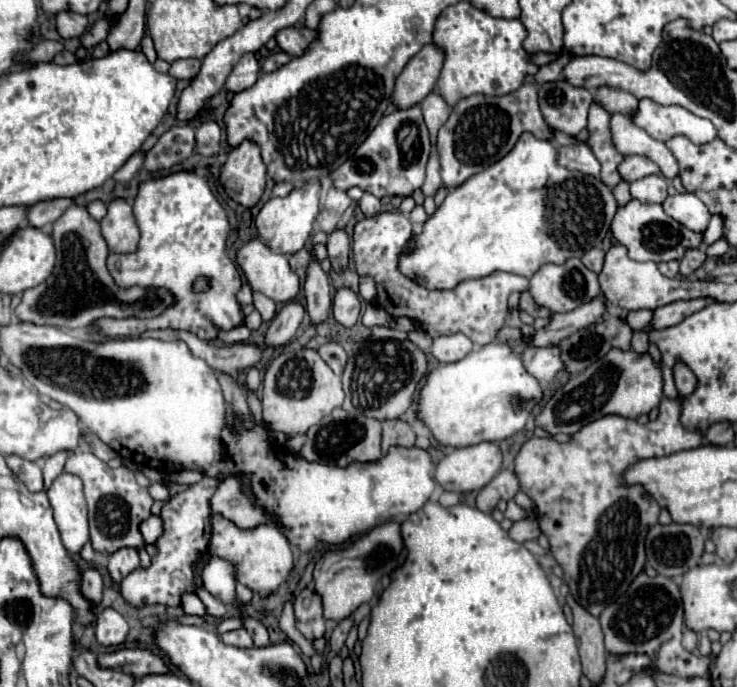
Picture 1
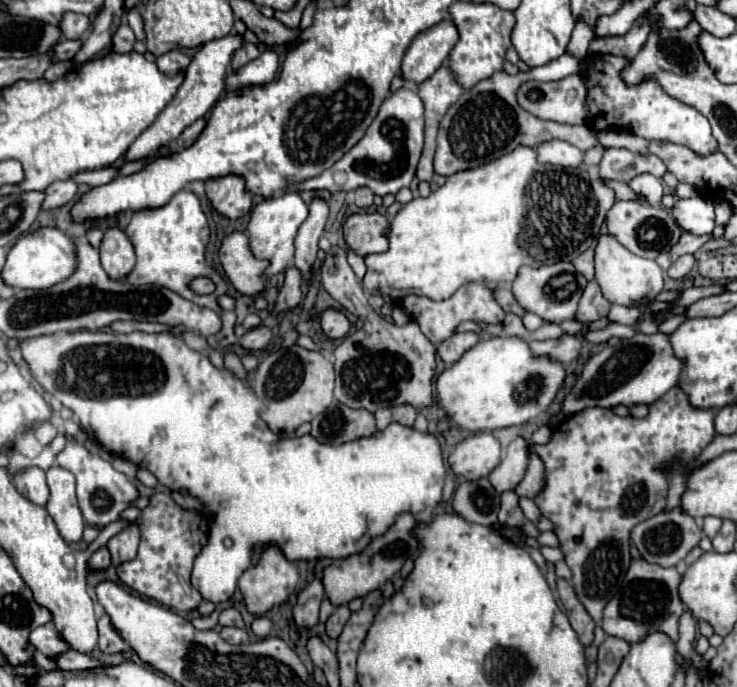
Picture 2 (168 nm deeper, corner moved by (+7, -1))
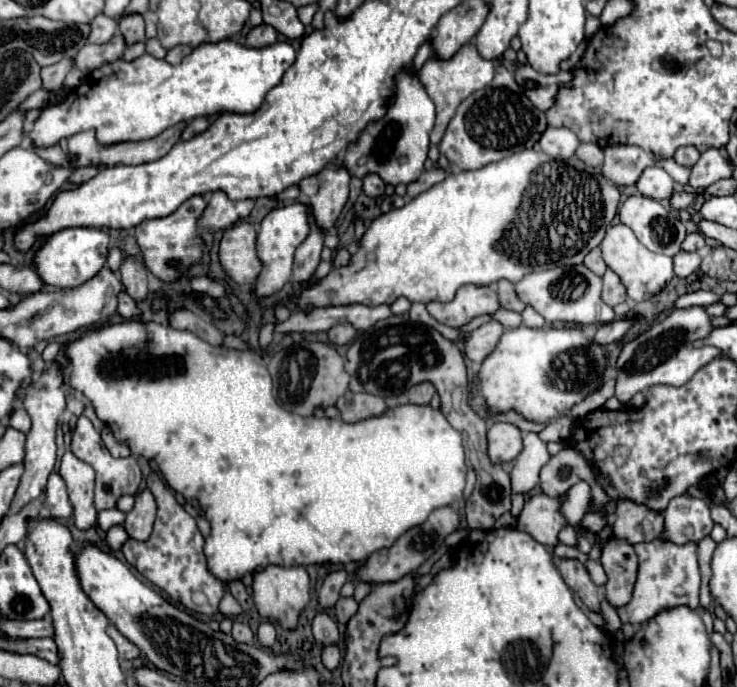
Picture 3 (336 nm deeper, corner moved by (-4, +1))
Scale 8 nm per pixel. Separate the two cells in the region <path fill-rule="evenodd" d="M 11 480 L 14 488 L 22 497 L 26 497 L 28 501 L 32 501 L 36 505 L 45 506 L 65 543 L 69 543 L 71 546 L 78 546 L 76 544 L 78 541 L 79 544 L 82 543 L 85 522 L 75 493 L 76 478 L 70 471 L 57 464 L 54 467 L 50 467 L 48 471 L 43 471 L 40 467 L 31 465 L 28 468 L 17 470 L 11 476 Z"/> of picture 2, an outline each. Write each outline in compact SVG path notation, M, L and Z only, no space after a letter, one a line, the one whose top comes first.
M57 464L45 472L49 490L45 509L54 520L64 542L78 546L76 543L79 541L80 544L83 540L85 522L75 493L76 478Z
M32 465L28 468L19 469L11 476L11 480L14 488L22 497L26 497L28 501L32 501L36 505L46 506L49 490L46 472L43 469Z

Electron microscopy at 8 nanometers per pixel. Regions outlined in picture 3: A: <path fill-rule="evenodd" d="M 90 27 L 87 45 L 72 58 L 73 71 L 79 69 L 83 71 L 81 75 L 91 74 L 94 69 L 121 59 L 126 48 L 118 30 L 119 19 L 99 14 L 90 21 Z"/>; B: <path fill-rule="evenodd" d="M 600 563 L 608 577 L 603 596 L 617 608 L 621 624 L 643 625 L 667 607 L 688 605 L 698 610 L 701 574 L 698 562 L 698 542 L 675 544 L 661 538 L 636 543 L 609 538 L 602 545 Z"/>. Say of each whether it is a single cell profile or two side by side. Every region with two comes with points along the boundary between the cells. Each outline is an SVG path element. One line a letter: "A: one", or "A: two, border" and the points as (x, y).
A: two, border (118, 32), (105, 44), (96, 45), (88, 42)
B: two, border (633, 545), (637, 558), (636, 581), (630, 600), (617, 608)

